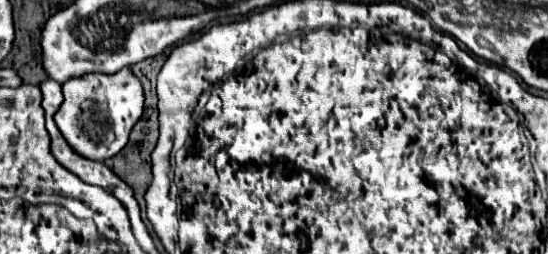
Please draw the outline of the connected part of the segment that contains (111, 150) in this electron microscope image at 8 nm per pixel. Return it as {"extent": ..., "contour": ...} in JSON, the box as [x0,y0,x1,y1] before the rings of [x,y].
{"extent":[54,69,144,161],"contour":[[[122,69],[114,75],[90,73],[84,77],[74,77],[62,85],[62,91],[64,103],[54,115],[54,121],[68,145],[78,155],[92,161],[104,161],[120,153],[128,143],[130,129],[140,119],[144,107],[144,91],[132,71]]]}

